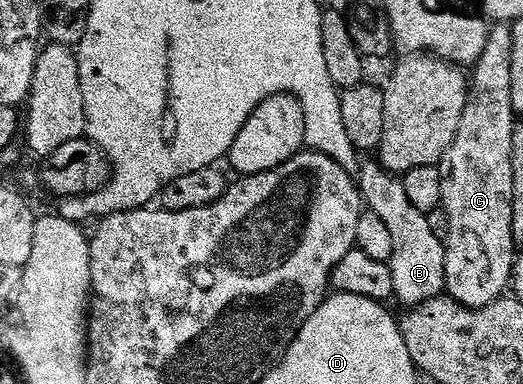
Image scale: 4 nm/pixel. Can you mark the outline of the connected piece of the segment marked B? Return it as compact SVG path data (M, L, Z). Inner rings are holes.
M365 161L358 171L358 185L363 205L374 212L374 216L379 216L386 229L390 232L390 237L394 243L394 252L388 261L390 276L393 280L392 292L395 301L401 302L401 307L411 308L420 306L426 300L434 300L445 293L444 285L446 284L446 252L444 243L435 237L429 229L429 223L426 214L423 214L410 200L406 197L404 183L397 175L390 173L380 165L379 161Z

